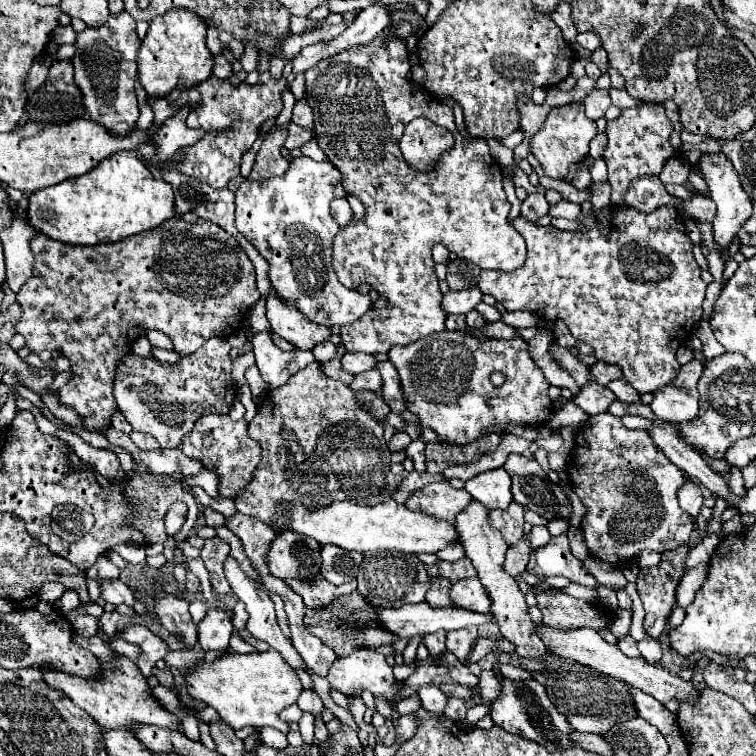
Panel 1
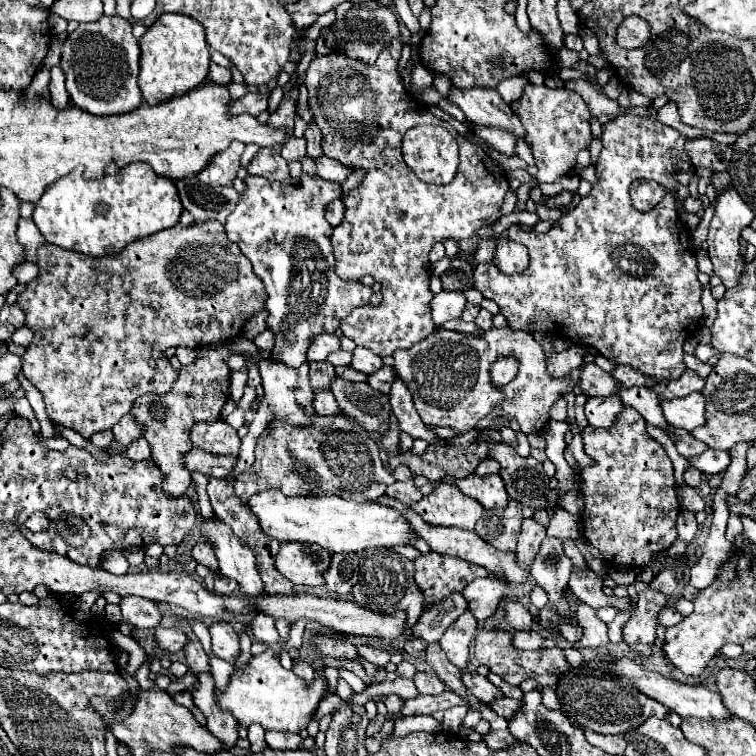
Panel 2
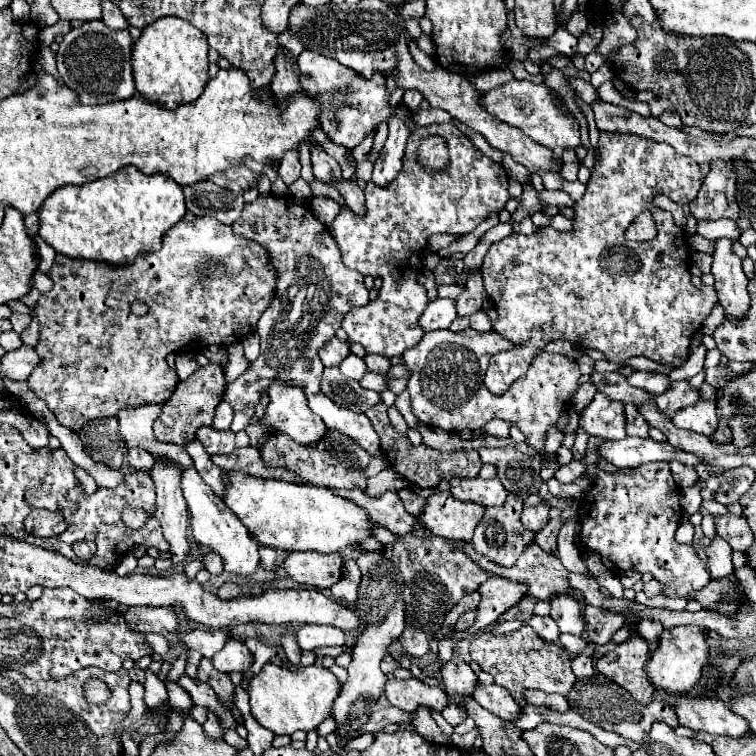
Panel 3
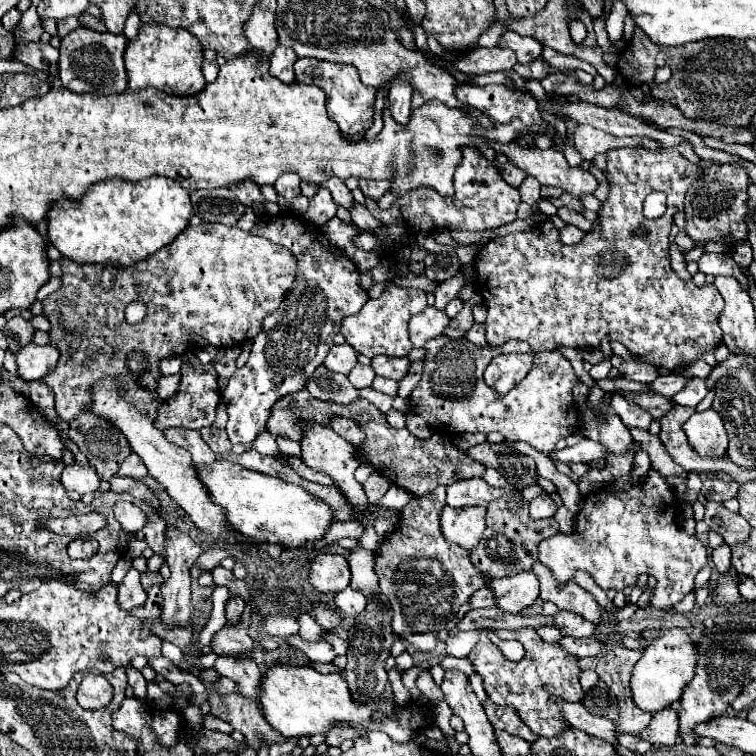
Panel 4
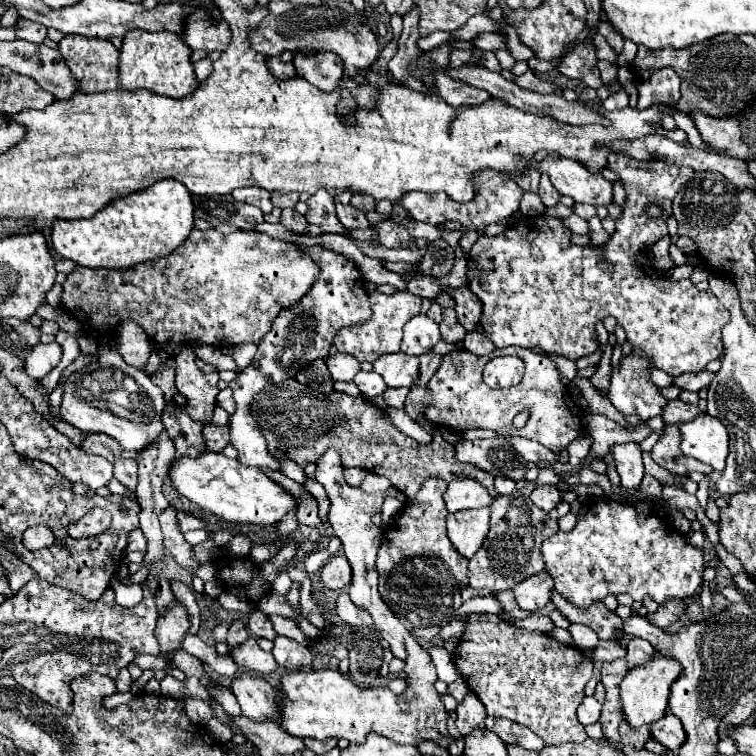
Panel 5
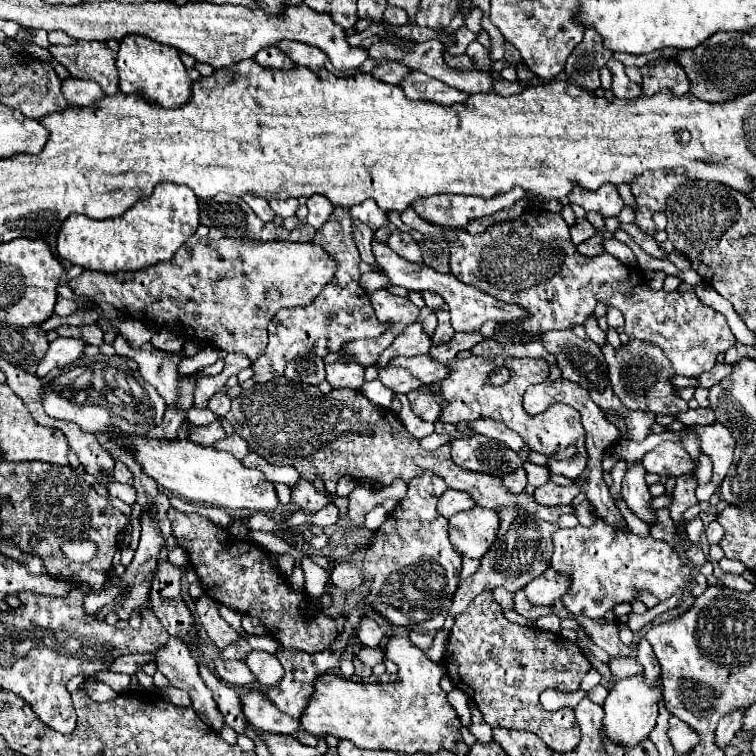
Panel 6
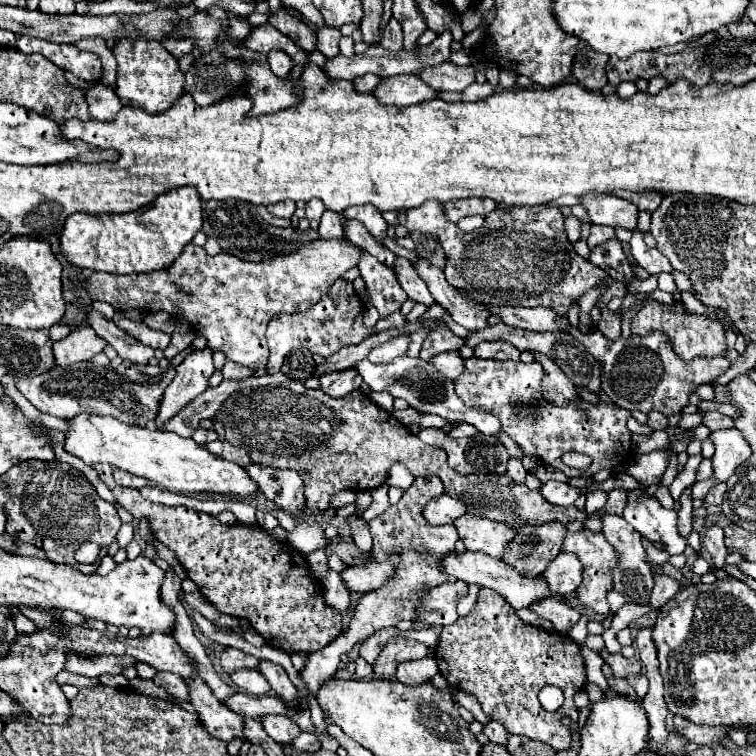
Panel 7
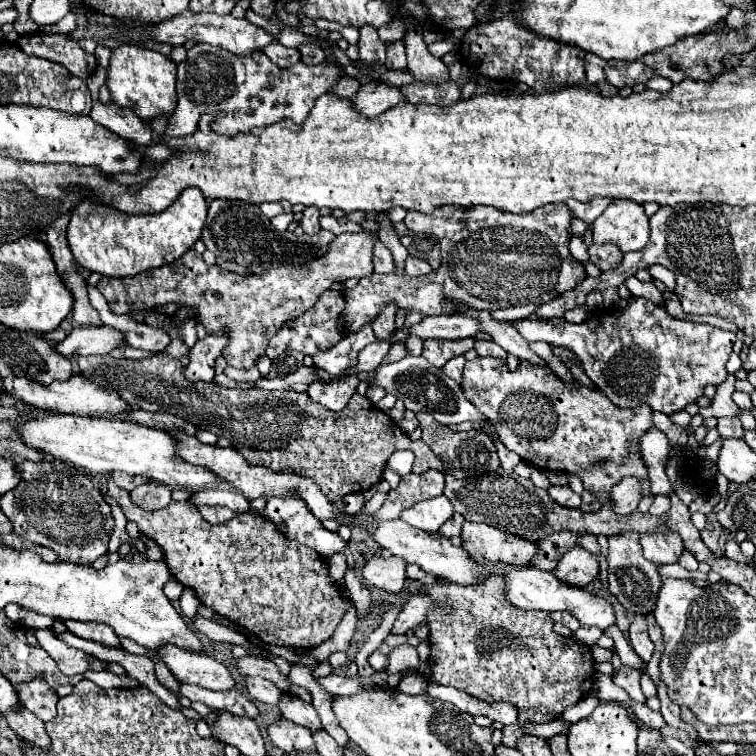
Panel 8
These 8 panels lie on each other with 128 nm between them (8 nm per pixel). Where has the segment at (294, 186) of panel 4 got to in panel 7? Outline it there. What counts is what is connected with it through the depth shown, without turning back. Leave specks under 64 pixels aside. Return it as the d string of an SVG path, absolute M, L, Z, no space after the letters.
M284 200L284 202L276 202L272 206L266 206L266 210L272 216L278 216L278 218L292 218L292 214L296 210L296 204L292 200Z

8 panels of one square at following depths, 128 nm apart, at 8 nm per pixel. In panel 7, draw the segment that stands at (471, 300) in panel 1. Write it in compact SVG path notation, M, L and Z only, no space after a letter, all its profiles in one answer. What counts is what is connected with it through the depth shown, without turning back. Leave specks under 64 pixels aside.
M410 336L392 338L392 340L380 344L378 348L374 348L374 350L368 354L368 360L370 360L372 364L390 362L390 360L394 360L394 358L398 358L398 356L404 356L408 344L410 344Z

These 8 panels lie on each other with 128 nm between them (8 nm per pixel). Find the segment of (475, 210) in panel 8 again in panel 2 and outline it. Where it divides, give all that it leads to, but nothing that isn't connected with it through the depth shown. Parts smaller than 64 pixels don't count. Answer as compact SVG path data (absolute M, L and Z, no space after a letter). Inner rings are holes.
M618 116L608 126L602 126L602 152L596 162L598 182L588 196L546 234L520 230L512 224L508 240L528 248L530 266L520 274L504 274L492 262L478 264L474 270L474 288L500 306L512 330L566 336L574 344L592 346L614 364L628 364L658 382L680 378L686 370L682 346L702 318L702 284L696 278L696 258L688 248L686 234L678 228L679 215L670 193L678 190L678 184L688 186L694 176L695 168L684 150L684 142L686 138L680 132L652 118ZM634 180L654 180L664 186L667 194L650 212L640 212L632 206L629 194ZM500 356L500 360L496 360L496 364L492 364L490 370L490 378L492 378L492 386L506 386L508 382L514 380L514 376L518 374L518 360L514 356Z

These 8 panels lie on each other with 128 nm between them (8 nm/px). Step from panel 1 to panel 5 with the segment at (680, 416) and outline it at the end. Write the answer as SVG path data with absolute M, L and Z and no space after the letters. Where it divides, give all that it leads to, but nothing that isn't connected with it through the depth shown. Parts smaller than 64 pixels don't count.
M702 414L692 422L680 424L680 434L680 448L686 456L710 464L716 472L724 470L728 456L728 432L718 418Z

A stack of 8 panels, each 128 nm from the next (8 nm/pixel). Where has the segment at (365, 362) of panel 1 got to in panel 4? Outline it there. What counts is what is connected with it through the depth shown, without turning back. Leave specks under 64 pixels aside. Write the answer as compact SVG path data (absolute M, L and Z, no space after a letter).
M376 356L372 358L372 368L378 376L382 378L390 378L390 380L402 380L408 370L410 370L410 360L408 356L402 356L402 358L390 358L390 356Z

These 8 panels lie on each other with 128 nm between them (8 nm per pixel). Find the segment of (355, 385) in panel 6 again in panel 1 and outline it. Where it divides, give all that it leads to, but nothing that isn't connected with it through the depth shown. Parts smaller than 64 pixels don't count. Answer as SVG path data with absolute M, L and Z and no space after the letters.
M274 290L266 298L266 316L270 320L272 332L286 338L298 350L312 350L314 346L330 340L332 334L330 328L316 326L314 322L308 322L308 318L304 318L298 310L292 310L292 306L284 306L284 302L276 298Z

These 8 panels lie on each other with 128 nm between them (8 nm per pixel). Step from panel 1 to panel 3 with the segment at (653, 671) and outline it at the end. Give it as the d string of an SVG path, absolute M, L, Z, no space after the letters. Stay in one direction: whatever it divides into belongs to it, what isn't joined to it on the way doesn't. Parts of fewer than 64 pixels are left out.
M678 696L676 698L676 714L682 726L696 730L696 732L710 732L718 736L742 738L750 734L748 722L734 714L724 702L712 696Z

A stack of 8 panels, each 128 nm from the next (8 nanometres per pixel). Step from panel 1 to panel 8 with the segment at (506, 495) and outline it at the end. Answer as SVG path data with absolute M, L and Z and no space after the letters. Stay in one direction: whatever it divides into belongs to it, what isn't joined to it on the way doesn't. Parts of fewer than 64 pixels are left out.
M442 494L432 500L418 502L412 508L406 508L404 514L400 514L400 520L404 520L406 524L410 524L418 530L434 534L448 518L452 518L452 512L454 512L454 506Z

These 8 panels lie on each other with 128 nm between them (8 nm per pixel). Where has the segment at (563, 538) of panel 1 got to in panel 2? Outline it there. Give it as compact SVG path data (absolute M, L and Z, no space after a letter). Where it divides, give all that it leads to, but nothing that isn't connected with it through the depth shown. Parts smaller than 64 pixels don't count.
M584 570L578 574L570 576L568 588L588 606L592 606L594 610L598 608L616 608L618 612L628 612L634 614L636 610L636 602L632 598L616 598L616 596L606 596L602 592L602 580L594 580L592 570Z

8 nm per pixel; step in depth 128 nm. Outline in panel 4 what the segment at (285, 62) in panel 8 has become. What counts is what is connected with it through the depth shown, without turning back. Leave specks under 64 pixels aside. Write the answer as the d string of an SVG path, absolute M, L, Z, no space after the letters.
M278 46L270 58L270 74L282 80L284 84L294 82L294 62L296 60L298 56L294 54L294 50L284 50L282 46Z

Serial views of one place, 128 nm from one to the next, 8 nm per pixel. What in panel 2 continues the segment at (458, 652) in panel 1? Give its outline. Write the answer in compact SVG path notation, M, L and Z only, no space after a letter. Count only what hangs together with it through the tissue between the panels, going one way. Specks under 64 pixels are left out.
M466 610L456 622L452 622L444 636L440 638L440 648L446 652L448 660L464 670L468 664L468 650L470 650L470 642L476 636L476 620L472 616L470 610Z

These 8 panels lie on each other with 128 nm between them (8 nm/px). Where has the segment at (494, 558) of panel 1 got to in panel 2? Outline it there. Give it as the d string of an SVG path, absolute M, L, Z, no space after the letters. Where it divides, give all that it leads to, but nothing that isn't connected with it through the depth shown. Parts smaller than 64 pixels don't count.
M518 602L508 604L508 610L506 610L506 622L510 624L512 630L530 630L532 624L534 624L530 612L528 612L522 604L518 604Z

